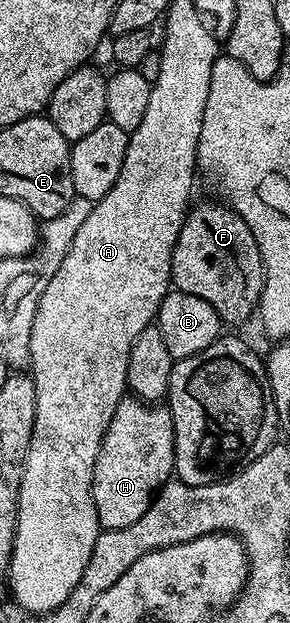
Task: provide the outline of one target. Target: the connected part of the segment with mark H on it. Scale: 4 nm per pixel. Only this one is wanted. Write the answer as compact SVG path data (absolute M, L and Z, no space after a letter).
M124 397L117 405L117 413L113 413L113 421L109 421L109 429L101 441L101 449L93 465L91 492L100 528L116 531L141 521L145 509L149 509L153 496L164 483L172 478L174 469L175 434L170 410L166 406L156 405L151 401Z

